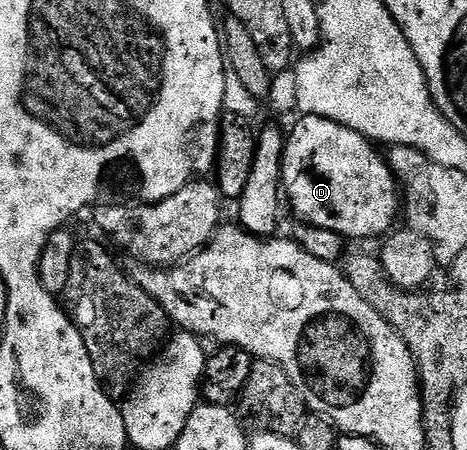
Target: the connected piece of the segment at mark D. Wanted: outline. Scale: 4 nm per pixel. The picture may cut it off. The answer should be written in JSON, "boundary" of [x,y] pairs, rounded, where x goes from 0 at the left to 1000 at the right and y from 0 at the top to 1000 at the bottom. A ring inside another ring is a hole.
{"boundary":[[[645,256],[640,264],[642,269],[627,280],[625,293],[621,284],[621,291],[612,302],[612,318],[608,324],[608,380],[604,384],[604,418],[612,429],[615,451],[617,444],[625,451],[627,467],[642,478],[640,487],[653,498],[670,498],[677,507],[696,507],[709,516],[719,516],[726,524],[734,524],[747,536],[779,533],[786,524],[816,522],[814,527],[820,527],[824,520],[837,518],[844,507],[839,496],[846,493],[848,480],[852,489],[852,473],[861,462],[861,436],[852,424],[852,402],[848,398],[848,389],[839,384],[837,373],[831,371],[829,353],[824,353],[820,344],[812,347],[812,342],[803,338],[807,331],[801,327],[799,313],[782,311],[775,298],[767,298],[758,289],[749,289],[741,280],[732,280],[713,267],[655,256]]]}

